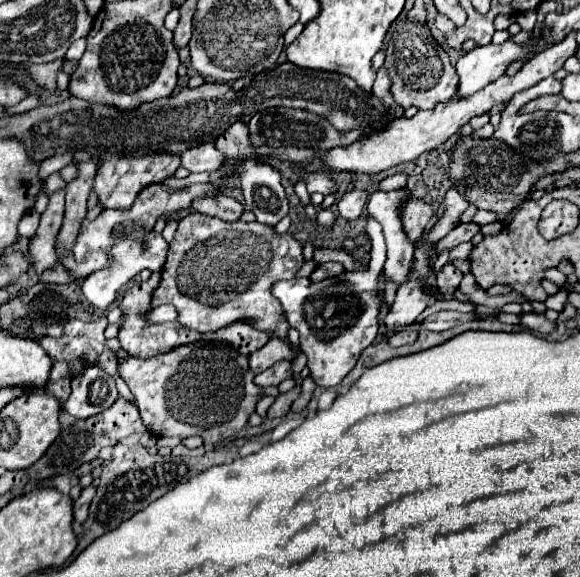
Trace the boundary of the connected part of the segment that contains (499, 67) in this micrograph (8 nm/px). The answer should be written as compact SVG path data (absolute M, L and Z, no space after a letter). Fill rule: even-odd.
M505 41L503 45L489 43L473 49L471 53L463 55L455 65L459 75L457 97L467 97L481 91L499 75L503 75L511 61L529 57L531 53L535 53L535 47L531 51L525 51L513 41Z

